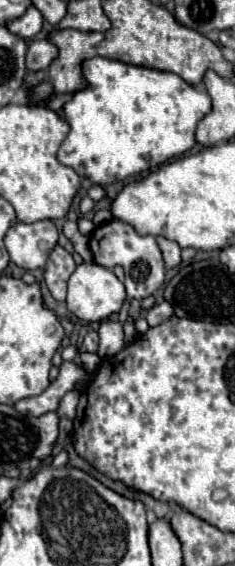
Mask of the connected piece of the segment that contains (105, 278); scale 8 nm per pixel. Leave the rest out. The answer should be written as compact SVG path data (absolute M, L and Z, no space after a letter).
M81 263L81 265L77 265L75 273L69 279L67 307L81 321L89 321L89 323L91 321L103 321L109 315L119 313L125 299L127 299L125 285L117 279L117 275L113 271L107 271L105 267L99 267L97 263Z

